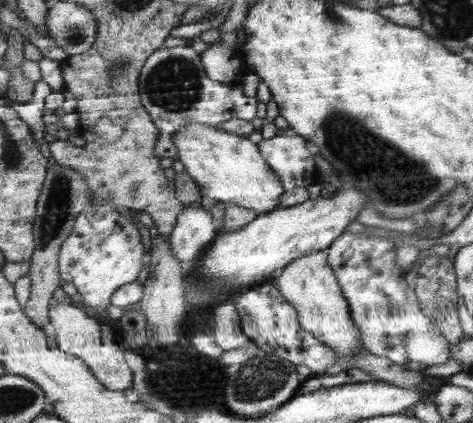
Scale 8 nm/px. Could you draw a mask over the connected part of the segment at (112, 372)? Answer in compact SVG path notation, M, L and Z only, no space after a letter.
M53 297L50 307L50 320L56 331L57 347L86 362L98 380L110 390L115 391L126 391L127 388L131 388L133 371L129 369L129 363L125 361L123 348L118 348L118 341L110 339L104 322L120 319L126 311L125 308L110 304L101 319L93 317L83 307L77 306L69 300L55 300L55 297Z

